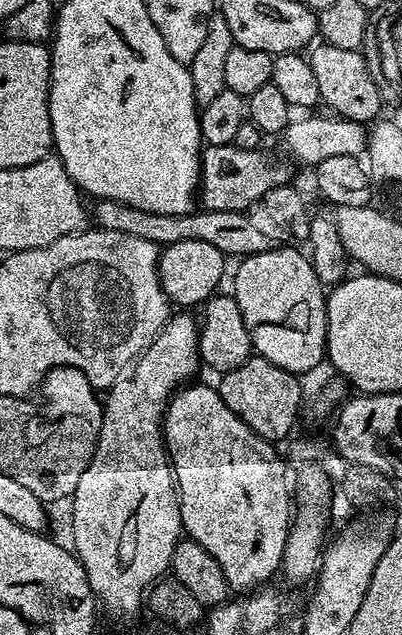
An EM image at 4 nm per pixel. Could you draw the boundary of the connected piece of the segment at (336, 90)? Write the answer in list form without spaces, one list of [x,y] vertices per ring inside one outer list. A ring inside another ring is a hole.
[[[324,42],[318,43],[313,50],[313,56],[310,55],[308,61],[311,70],[315,70],[315,82],[319,82],[321,104],[342,120],[354,120],[364,125],[376,121],[382,115],[383,101],[367,70],[364,55],[358,50],[343,50],[340,46]]]

